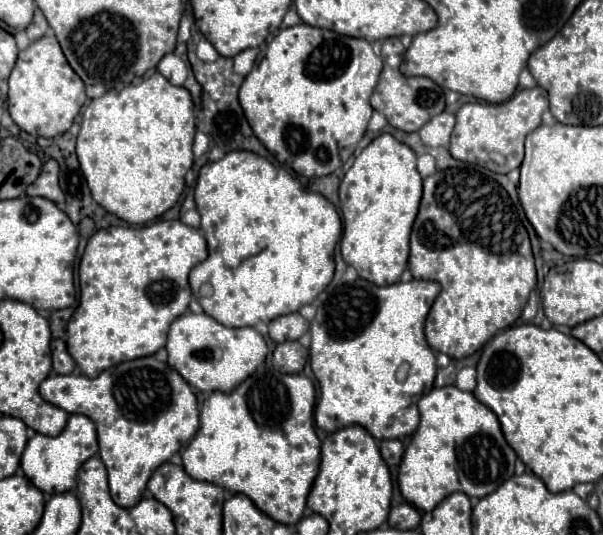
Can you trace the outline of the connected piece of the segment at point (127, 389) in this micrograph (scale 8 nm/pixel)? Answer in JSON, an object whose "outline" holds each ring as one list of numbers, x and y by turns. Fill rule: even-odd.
{"outline":[[155,356,111,366,97,378,53,374,39,386,39,394,65,412,85,414,95,422,98,454,109,472,109,492,113,502,123,508,135,506,143,498,153,470,185,448,199,430,195,394,177,370]]}

